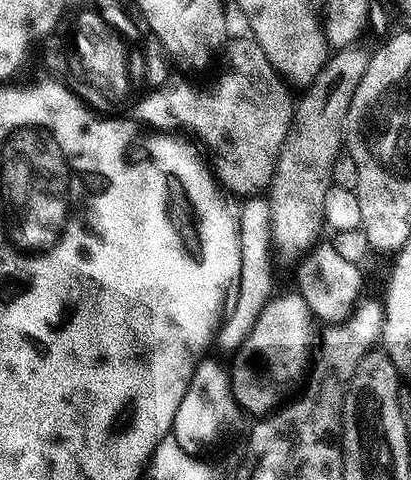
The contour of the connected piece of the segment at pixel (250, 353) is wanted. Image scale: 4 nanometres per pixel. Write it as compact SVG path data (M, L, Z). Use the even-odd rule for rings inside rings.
M298 293L278 295L270 298L261 310L252 332L233 355L232 363L229 363L233 397L246 414L248 411L254 417L270 415L280 406L279 398L299 378L299 382L304 378L317 339L316 320L302 297Z

